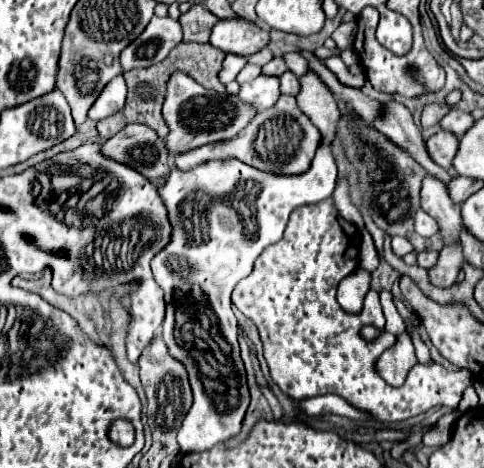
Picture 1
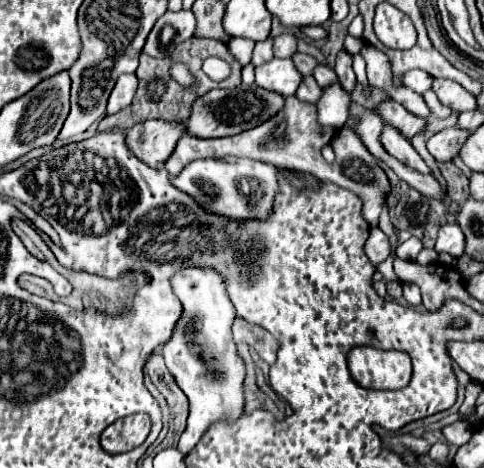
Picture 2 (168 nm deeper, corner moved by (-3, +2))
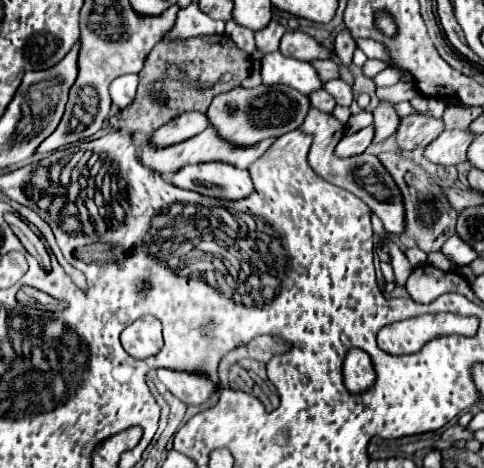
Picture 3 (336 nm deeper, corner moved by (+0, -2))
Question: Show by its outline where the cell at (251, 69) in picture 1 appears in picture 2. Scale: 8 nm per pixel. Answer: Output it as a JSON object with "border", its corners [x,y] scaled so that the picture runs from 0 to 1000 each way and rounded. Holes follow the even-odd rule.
{"border":[[[552,79],[552,88],[535,88],[535,92],[527,96],[527,109],[523,109],[523,135],[527,135],[527,139],[543,139],[548,130],[564,126],[560,96],[564,96],[564,79]]]}

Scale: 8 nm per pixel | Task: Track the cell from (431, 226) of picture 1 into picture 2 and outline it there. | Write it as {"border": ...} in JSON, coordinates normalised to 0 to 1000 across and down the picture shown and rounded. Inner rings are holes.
{"border":[[[928,476],[907,489],[907,511],[899,524],[903,541],[928,541],[932,549],[952,549],[961,541],[961,506],[948,481]]]}

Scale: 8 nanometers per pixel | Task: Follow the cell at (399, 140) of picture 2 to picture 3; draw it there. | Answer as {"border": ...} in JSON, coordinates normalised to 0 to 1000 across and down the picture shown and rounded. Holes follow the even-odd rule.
{"border":[[[789,216],[777,233],[773,233],[773,297],[769,306],[785,306],[793,297],[802,297],[806,288],[818,284],[822,271],[822,246],[810,233],[810,220]]]}

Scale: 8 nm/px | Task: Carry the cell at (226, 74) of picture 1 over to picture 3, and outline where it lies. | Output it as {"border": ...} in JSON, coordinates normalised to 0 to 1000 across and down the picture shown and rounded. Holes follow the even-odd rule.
{"border":[[[471,45],[471,49],[467,49],[467,75],[471,75],[471,79],[483,88],[483,96],[488,96],[492,105],[500,105],[504,113],[521,118],[521,113],[529,109],[525,71],[521,71],[521,66],[512,66],[512,62],[504,62],[504,58]]]}

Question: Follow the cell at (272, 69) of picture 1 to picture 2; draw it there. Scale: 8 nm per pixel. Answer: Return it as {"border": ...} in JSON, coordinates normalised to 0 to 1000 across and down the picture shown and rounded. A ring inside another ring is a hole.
{"border":[[[610,113],[610,118],[605,118],[605,130],[610,130],[614,147],[618,147],[626,160],[643,160],[647,147],[651,147],[651,139],[659,139],[659,130],[655,130],[651,122],[630,118],[630,113]]]}

